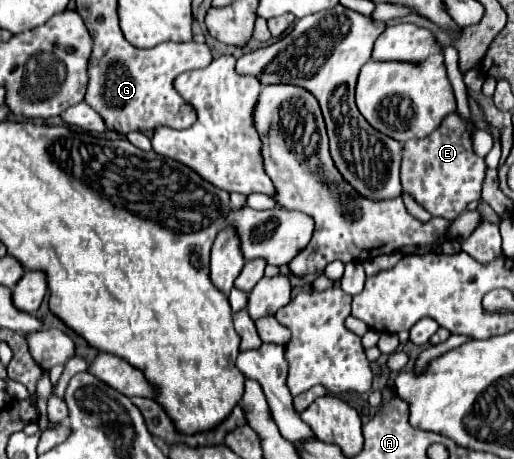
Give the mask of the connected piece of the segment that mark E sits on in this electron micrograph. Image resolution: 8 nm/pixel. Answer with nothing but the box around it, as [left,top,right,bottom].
[402,112,486,218]

